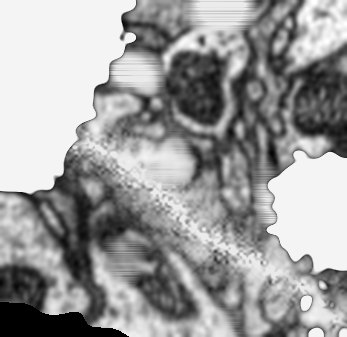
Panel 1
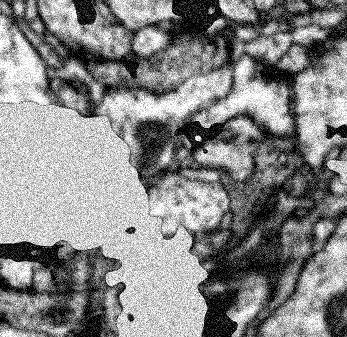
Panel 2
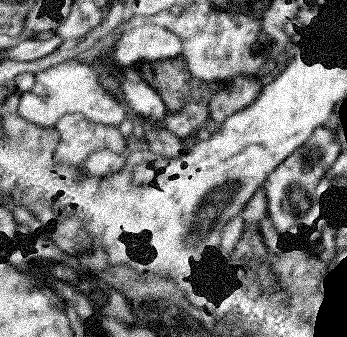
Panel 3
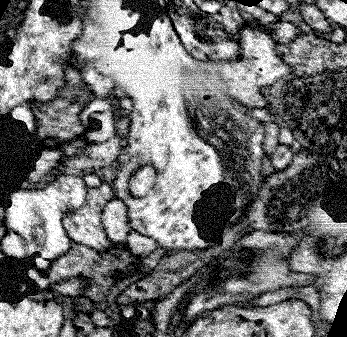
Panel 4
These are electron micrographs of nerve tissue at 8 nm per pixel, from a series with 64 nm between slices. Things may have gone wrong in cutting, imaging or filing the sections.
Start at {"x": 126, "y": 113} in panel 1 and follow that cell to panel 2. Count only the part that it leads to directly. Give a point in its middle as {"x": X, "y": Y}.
{"x": 229, "y": 148}

